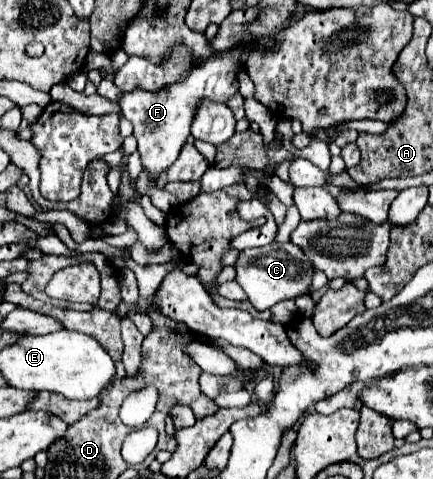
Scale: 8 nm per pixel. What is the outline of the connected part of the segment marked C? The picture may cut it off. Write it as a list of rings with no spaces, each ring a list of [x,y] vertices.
[[[272,243],[266,247],[244,249],[240,253],[240,259],[236,261],[236,271],[238,271],[236,281],[246,291],[250,303],[258,311],[264,311],[264,309],[270,309],[272,305],[276,305],[278,301],[308,295],[316,269],[298,245],[294,245],[294,243]]]

